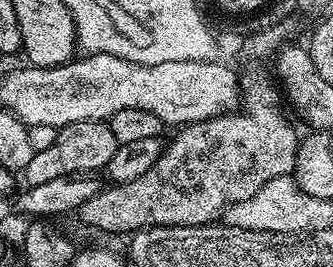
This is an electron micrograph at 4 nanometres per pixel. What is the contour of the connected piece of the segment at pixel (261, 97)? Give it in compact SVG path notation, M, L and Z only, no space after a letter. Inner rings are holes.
M247 69L241 73L241 110L224 113L221 117L210 117L204 121L197 121L192 125L182 126L178 130L179 133L170 142L164 144L163 153L160 158L153 163L153 167L143 175L139 175L132 182L121 182L112 184L109 188L100 188L97 195L93 195L93 199L85 199L85 203L79 206L77 216L84 221L91 229L96 229L99 233L124 233L130 235L138 229L146 229L148 225L209 225L220 220L221 214L229 208L233 203L241 203L245 199L249 199L253 195L257 195L257 191L261 191L261 187L265 187L265 183L269 183L278 177L285 177L295 172L295 160L297 159L297 147L301 140L300 134L295 134L293 126L287 122L287 117L283 114L284 102L281 100L281 89L277 84L276 78L270 72L268 74L263 69Z

